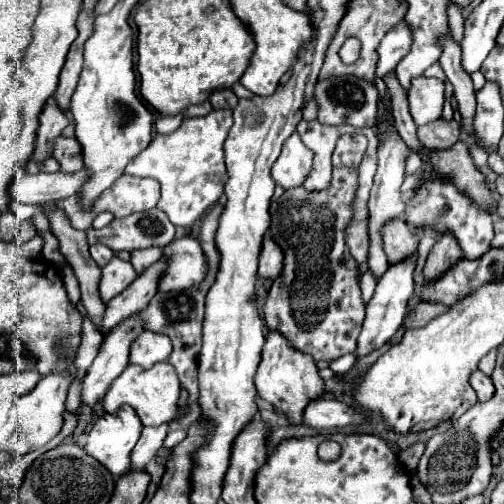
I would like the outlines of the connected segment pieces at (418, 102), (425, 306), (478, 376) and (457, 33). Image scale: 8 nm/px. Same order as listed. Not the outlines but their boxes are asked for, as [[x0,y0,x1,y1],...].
[[408,77,444,127],[406,303,450,329],[470,371,494,401],[447,3,464,45]]

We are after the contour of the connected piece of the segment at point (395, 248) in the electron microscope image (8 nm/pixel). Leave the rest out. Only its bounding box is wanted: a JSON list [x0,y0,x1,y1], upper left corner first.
[382,219,420,265]

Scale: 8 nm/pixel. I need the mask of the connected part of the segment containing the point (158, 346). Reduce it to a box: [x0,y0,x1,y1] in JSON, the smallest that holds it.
[130,331,172,369]

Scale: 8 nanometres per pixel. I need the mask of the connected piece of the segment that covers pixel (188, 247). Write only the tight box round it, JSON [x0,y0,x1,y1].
[160,237,208,291]

